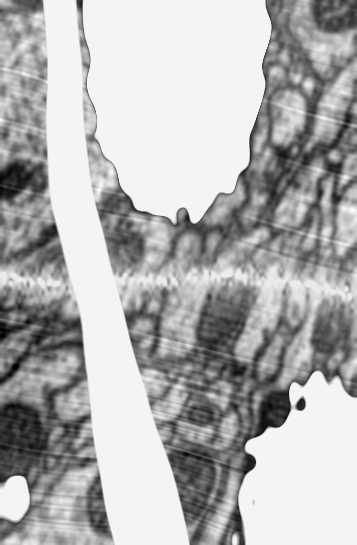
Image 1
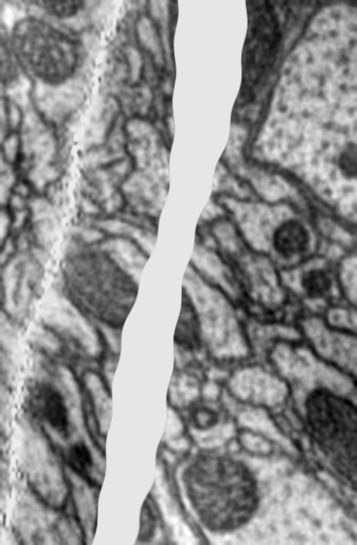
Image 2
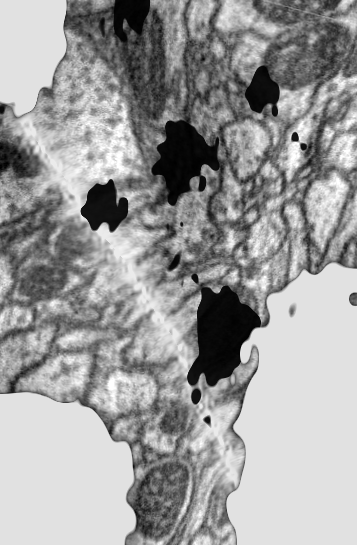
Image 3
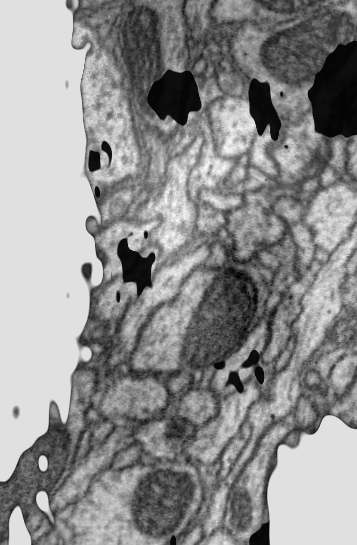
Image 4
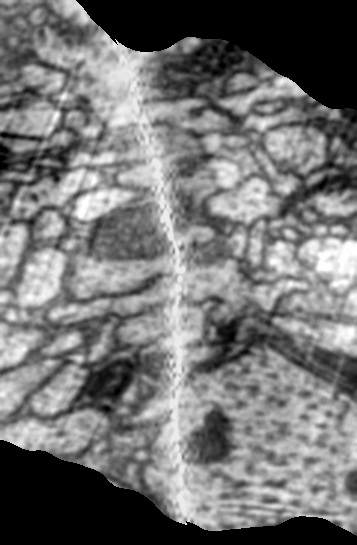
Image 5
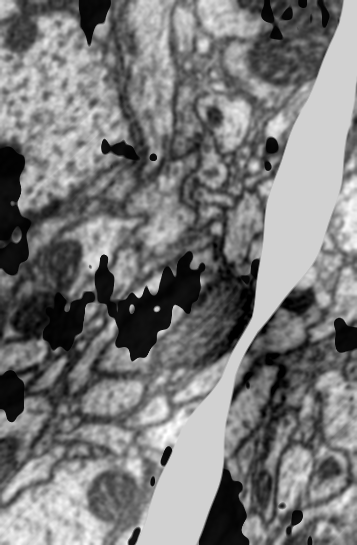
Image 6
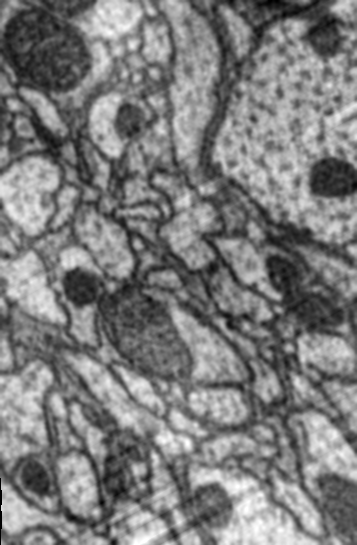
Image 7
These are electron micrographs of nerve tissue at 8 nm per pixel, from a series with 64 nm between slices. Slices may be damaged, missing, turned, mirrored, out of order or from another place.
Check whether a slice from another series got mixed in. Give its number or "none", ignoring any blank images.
none

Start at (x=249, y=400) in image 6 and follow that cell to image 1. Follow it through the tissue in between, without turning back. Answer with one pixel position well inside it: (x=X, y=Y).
(x=228, y=428)

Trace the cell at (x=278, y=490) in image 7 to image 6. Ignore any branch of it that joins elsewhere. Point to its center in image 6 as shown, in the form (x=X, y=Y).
(x=35, y=470)

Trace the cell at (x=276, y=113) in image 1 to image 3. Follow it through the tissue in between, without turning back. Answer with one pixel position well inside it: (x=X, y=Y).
(x=247, y=142)

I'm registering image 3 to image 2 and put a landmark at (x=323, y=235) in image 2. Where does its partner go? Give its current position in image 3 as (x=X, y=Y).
(x=44, y=231)

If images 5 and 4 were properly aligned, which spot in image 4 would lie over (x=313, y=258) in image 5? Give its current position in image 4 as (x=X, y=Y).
(x=225, y=139)

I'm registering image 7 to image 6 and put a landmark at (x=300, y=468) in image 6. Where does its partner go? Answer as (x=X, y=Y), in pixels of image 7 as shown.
(x=65, y=470)

